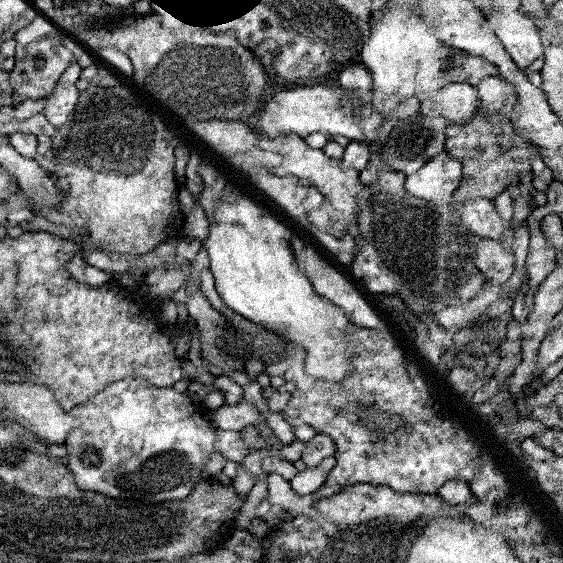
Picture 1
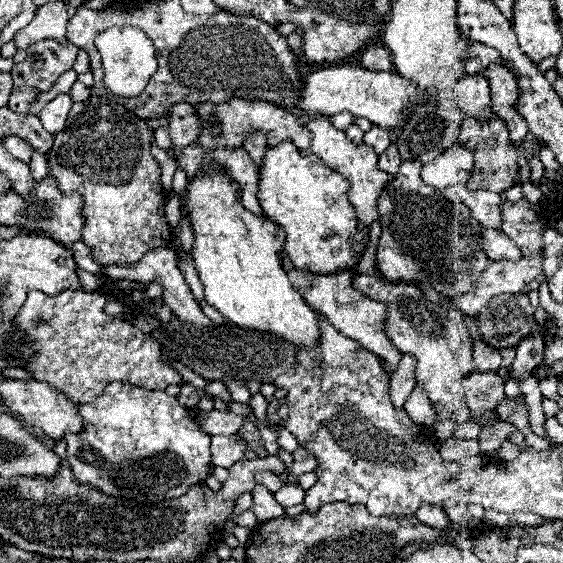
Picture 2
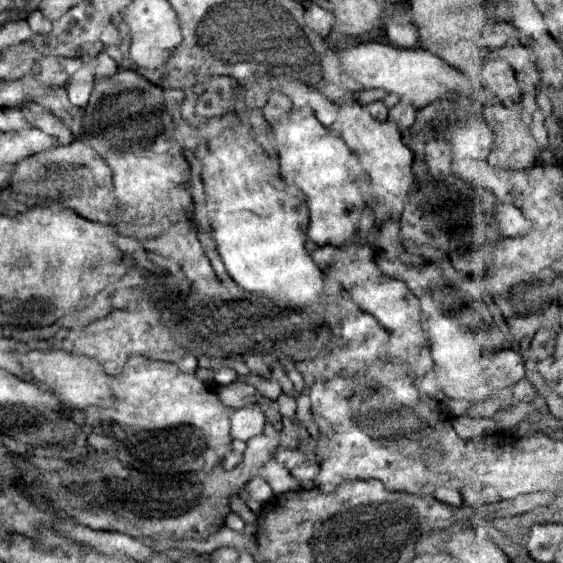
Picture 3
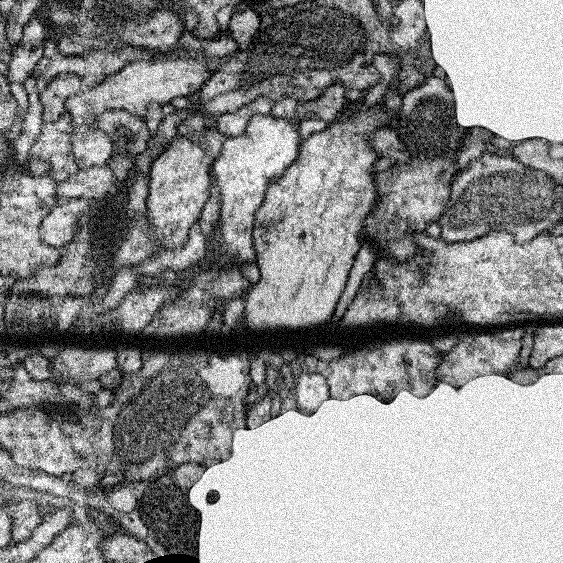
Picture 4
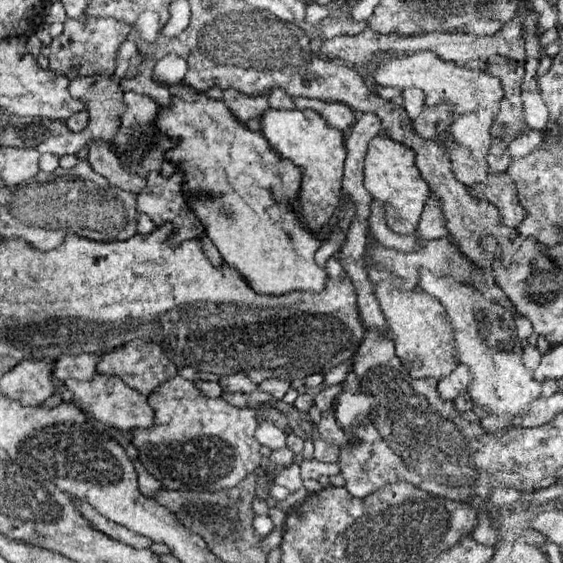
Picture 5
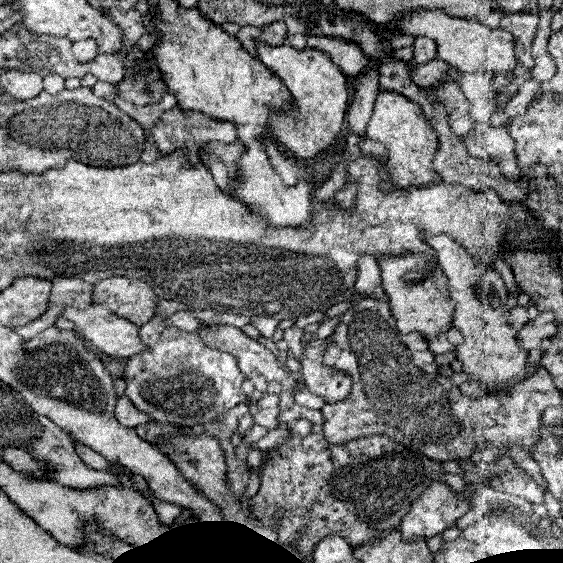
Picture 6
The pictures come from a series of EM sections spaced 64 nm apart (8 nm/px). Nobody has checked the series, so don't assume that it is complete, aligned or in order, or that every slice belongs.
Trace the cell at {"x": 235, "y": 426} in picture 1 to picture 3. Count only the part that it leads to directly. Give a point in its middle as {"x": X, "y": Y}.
{"x": 233, "y": 398}

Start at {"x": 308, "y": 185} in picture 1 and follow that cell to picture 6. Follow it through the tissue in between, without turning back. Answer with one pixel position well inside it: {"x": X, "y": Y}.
{"x": 322, "y": 94}

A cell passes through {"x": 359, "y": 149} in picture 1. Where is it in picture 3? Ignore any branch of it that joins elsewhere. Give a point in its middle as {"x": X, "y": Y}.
{"x": 404, "y": 113}

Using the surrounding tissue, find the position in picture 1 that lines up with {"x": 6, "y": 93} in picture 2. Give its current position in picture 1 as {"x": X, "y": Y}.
{"x": 9, "y": 92}

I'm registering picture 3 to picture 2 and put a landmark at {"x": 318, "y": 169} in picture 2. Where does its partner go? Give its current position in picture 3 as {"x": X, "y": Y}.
{"x": 341, "y": 145}

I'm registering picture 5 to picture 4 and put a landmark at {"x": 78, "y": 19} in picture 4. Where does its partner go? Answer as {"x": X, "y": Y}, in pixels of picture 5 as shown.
{"x": 479, "y": 2}

